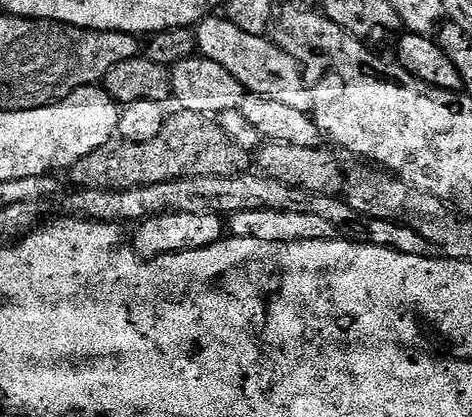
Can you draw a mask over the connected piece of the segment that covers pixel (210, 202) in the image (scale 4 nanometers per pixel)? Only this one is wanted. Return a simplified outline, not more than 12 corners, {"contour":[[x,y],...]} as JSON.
{"contour":[[269,175],[190,177],[129,191],[80,189],[69,216],[132,225],[156,215],[311,213],[345,239],[435,256],[393,219]]}

